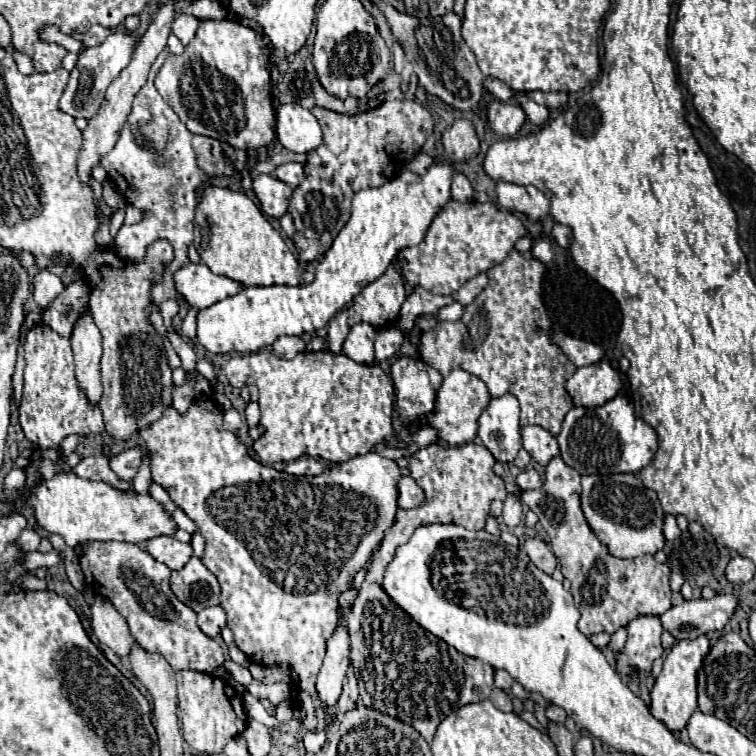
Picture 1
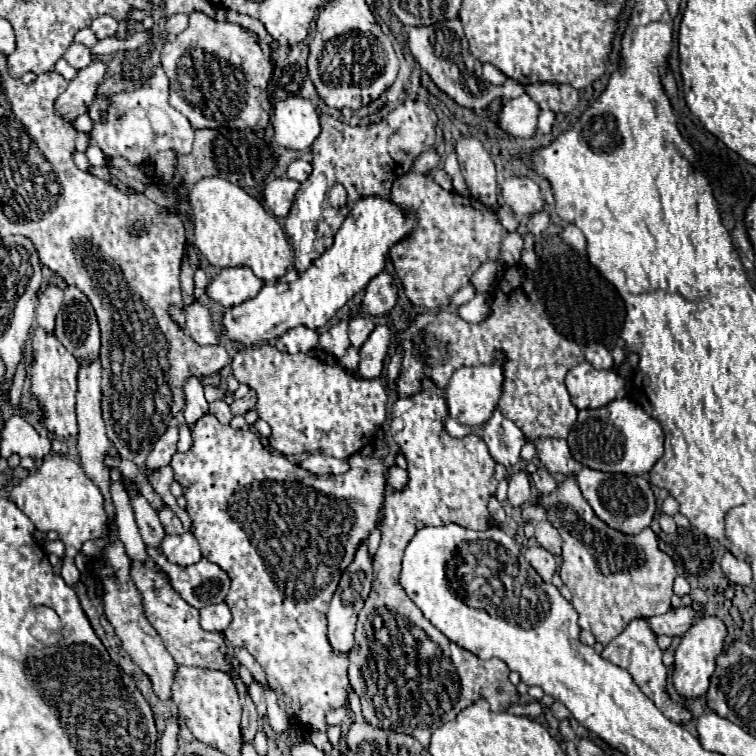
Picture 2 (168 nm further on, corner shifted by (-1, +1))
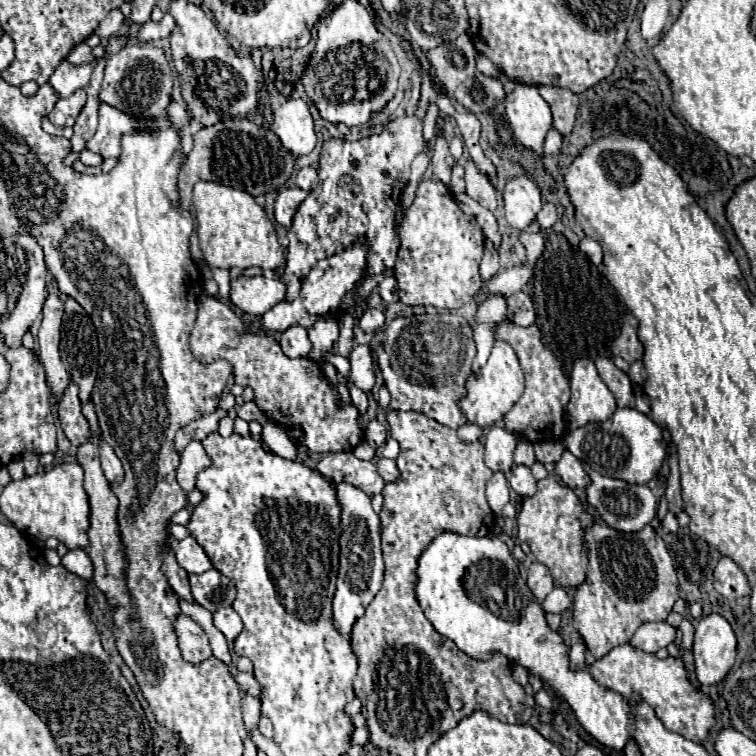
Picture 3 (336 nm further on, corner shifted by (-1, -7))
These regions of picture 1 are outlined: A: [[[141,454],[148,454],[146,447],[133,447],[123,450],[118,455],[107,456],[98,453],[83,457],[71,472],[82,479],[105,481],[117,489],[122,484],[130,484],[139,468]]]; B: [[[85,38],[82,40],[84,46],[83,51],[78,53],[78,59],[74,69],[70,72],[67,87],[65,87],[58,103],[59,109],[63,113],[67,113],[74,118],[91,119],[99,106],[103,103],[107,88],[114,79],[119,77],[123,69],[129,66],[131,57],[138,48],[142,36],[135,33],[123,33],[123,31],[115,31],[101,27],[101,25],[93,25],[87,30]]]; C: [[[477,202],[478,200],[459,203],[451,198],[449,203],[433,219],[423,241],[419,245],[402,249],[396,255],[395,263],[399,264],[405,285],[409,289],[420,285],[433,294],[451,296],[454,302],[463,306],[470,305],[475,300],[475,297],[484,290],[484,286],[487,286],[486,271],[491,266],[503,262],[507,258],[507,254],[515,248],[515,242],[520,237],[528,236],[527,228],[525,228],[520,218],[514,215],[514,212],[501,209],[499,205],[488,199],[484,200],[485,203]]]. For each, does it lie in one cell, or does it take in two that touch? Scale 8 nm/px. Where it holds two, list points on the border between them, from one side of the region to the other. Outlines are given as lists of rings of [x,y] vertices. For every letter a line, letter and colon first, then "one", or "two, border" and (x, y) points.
A: two, border (110, 457), (108, 466), (122, 483)
B: two, border (111, 33), (98, 44), (84, 48)
C: two, border (485, 272), (479, 272), (450, 295)

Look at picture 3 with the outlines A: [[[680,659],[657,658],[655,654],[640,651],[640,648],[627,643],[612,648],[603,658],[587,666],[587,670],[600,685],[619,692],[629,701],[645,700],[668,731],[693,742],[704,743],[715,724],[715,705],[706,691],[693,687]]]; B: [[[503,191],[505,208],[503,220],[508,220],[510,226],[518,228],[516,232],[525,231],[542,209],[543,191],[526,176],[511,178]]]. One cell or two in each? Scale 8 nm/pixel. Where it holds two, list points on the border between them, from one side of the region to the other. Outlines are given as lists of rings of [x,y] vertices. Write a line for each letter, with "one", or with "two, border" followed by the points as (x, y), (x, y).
A: one
B: one

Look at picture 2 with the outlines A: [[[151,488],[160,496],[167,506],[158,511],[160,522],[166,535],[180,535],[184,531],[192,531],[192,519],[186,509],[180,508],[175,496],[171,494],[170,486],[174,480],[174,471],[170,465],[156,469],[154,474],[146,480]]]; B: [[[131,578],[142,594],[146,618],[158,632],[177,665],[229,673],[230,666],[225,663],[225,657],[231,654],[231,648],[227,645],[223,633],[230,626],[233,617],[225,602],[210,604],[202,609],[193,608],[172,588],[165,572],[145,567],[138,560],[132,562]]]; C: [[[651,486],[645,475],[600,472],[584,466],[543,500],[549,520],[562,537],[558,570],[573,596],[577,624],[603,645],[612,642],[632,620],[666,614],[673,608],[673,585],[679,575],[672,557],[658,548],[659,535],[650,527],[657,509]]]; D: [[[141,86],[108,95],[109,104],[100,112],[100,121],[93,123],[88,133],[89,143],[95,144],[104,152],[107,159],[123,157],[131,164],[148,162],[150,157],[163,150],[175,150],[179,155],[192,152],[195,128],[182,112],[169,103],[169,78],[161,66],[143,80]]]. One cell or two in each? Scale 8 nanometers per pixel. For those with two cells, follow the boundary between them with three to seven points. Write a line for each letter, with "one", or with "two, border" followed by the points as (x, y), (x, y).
A: two, border (167, 505), (180, 520), (185, 530)
B: two, border (199, 609), (199, 624), (206, 630), (220, 631), (222, 633)
C: two, border (575, 477), (581, 495), (591, 509), (611, 527), (628, 534), (649, 527)
D: one

